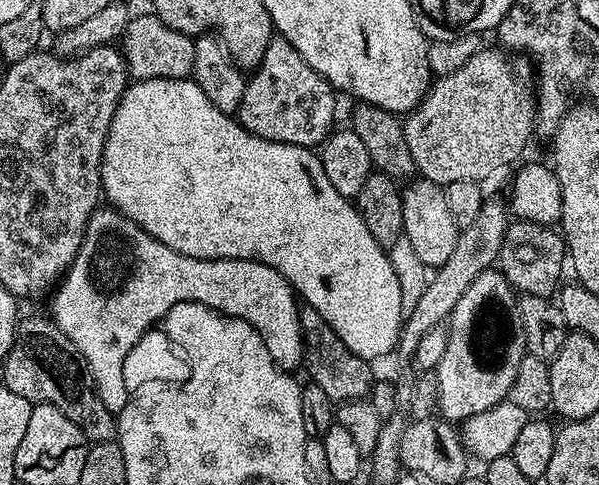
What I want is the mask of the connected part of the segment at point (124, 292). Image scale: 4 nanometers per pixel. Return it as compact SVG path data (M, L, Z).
M112 206L98 207L91 214L82 245L52 296L53 323L75 342L81 357L85 359L94 390L99 394L103 406L114 414L123 410L131 395L123 380L124 359L145 332L164 321L165 315L176 304L205 304L217 312L224 312L226 316L245 320L263 338L277 365L286 370L297 370L293 368L300 369L303 364L305 343L301 340L299 300L293 287L278 272L257 260L200 260L184 256L151 238L151 234L144 232L138 224L131 222L131 218Z

